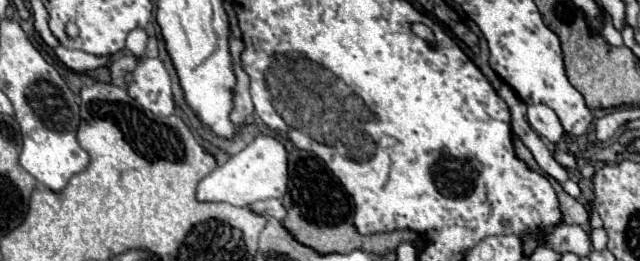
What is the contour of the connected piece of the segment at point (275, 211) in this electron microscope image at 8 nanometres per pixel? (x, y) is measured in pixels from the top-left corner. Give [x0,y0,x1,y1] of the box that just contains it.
[250,199,286,219]

